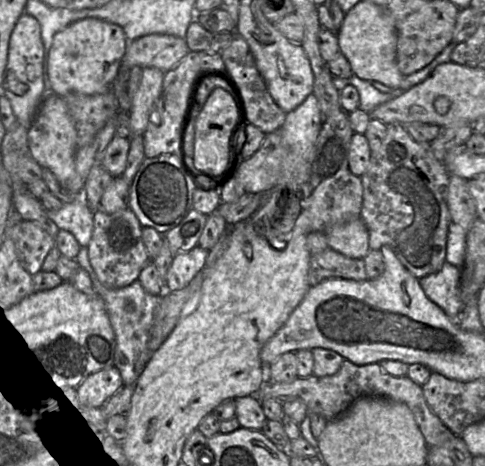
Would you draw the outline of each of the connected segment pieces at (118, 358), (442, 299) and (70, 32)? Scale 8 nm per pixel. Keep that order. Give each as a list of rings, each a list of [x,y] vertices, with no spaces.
[[[81,247],[74,260],[79,267],[88,273],[94,292],[104,301],[116,340],[113,366],[119,371],[123,385],[135,385],[138,377],[154,354],[148,349],[148,341],[149,332],[153,324],[154,311],[159,303],[160,295],[147,293],[137,280],[119,289],[105,287],[98,280],[90,264],[87,247]]]
[[[447,261],[440,271],[419,280],[425,295],[452,320],[456,320],[465,307],[460,297],[459,281],[460,269]]]
[[[84,18],[69,24],[55,35],[49,52],[52,92],[64,97],[69,93],[95,95],[112,90],[128,42],[121,26],[98,18]]]

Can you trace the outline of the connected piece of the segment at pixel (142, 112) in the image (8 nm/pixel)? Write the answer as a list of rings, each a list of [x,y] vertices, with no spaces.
[[[155,67],[142,68],[139,88],[129,110],[130,136],[144,135],[148,122],[161,124],[160,115],[155,112],[162,92],[165,72]]]

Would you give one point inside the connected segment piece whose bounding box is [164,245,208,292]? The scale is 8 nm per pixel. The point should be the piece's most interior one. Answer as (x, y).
(184, 267)

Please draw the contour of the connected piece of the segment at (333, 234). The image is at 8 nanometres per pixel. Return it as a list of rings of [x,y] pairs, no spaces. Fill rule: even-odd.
[[[361,218],[333,227],[329,233],[325,234],[329,247],[349,258],[363,259],[370,251],[368,229]]]

